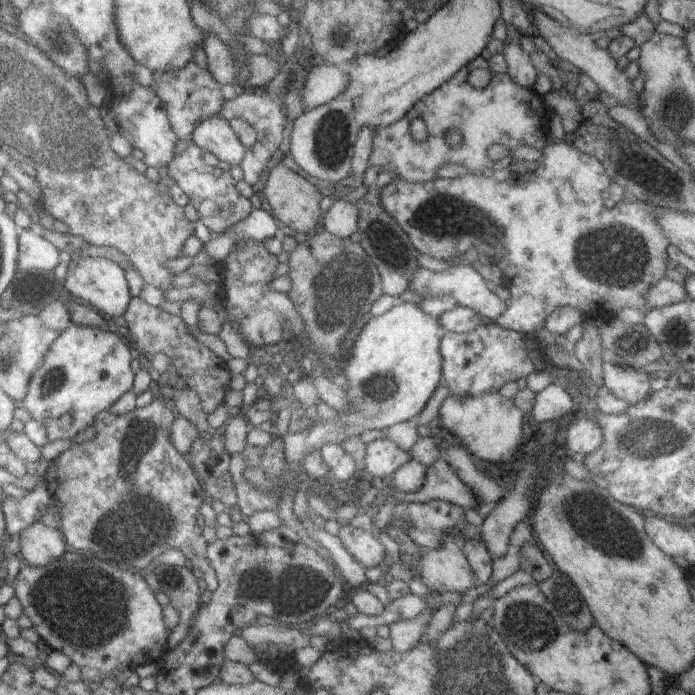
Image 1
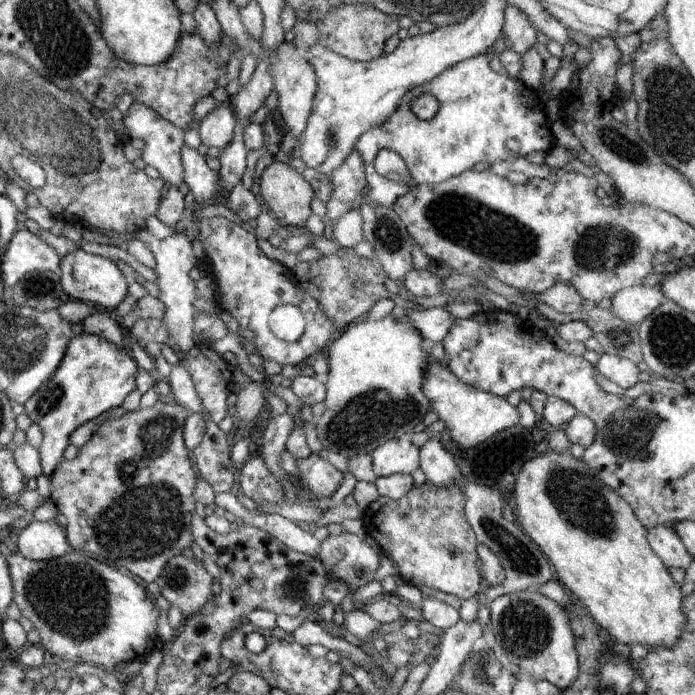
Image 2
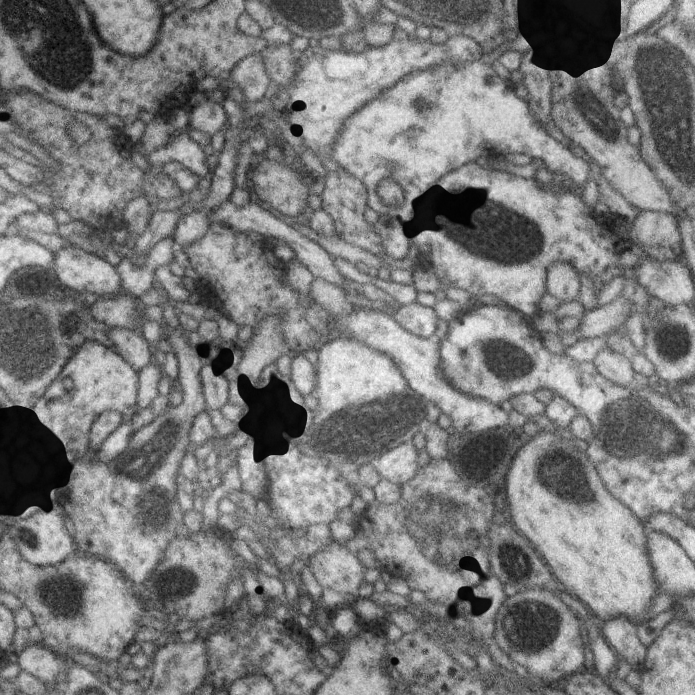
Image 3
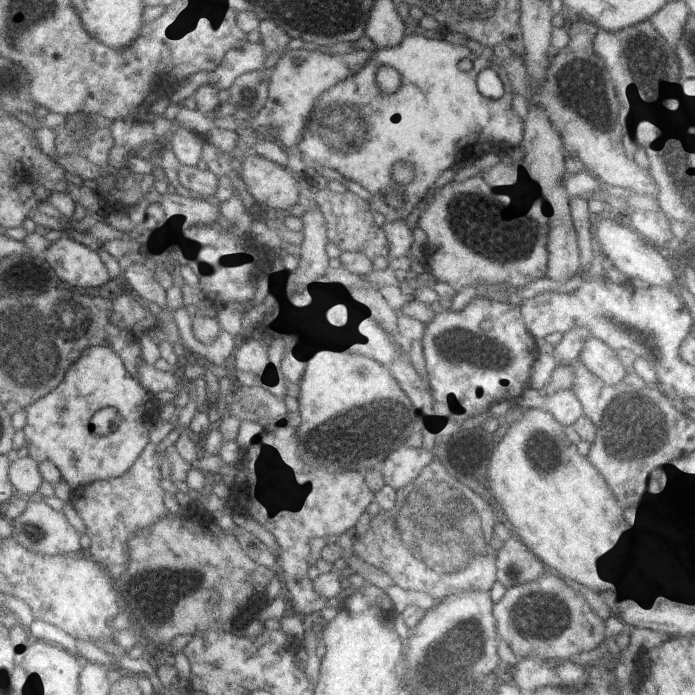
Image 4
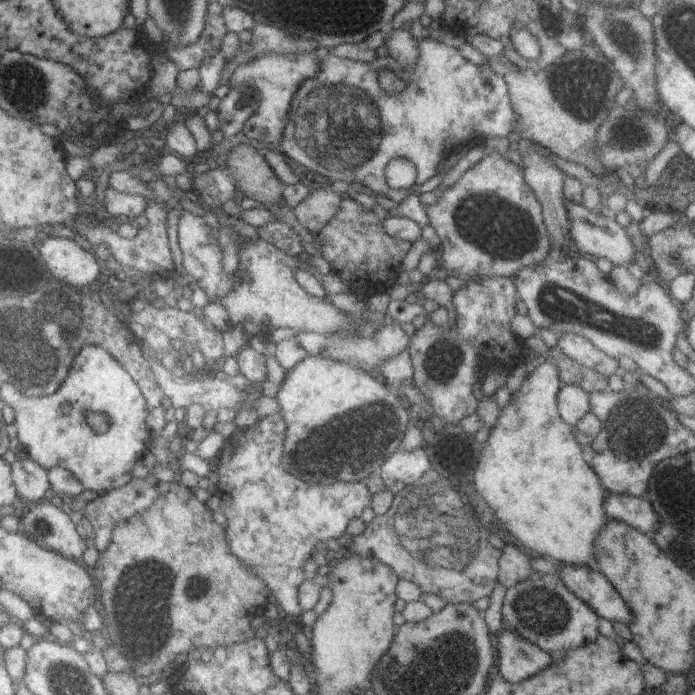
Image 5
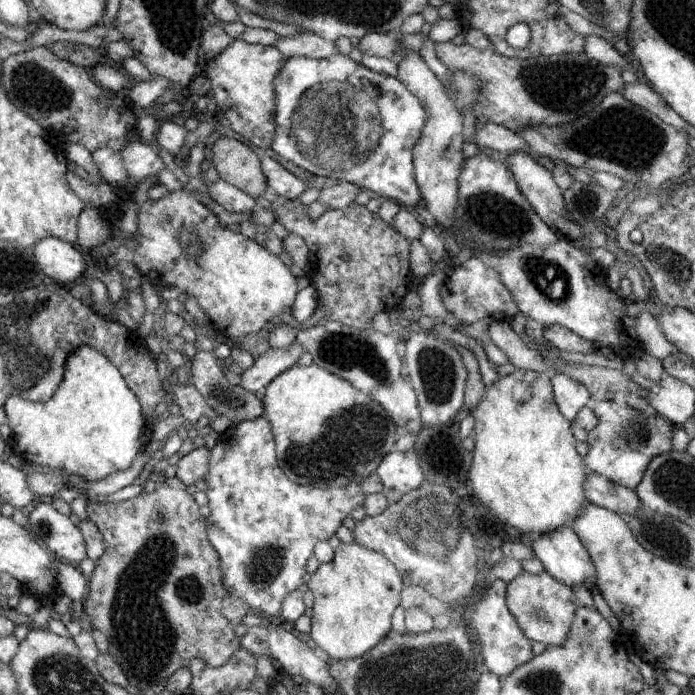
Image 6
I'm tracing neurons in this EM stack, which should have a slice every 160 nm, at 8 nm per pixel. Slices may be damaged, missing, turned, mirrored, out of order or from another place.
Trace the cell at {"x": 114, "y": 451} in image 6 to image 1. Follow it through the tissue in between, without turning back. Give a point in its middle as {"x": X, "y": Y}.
{"x": 87, "y": 370}

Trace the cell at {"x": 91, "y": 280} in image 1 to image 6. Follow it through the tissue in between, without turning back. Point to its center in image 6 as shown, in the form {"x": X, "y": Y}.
{"x": 62, "y": 262}

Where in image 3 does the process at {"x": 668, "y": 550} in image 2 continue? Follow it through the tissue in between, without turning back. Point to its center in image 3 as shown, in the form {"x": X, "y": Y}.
{"x": 675, "y": 572}

